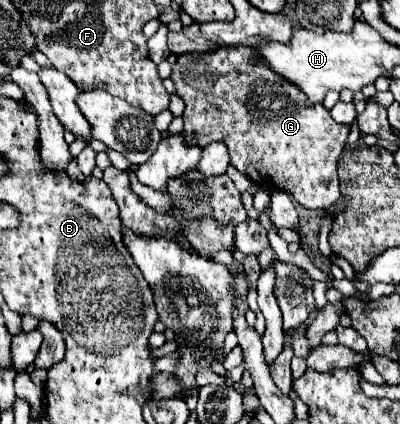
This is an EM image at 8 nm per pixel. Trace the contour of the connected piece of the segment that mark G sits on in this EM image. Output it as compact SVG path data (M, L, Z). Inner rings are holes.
M227 47L215 49L211 53L187 53L187 57L179 57L173 65L171 81L175 83L177 95L185 101L185 137L191 145L205 147L213 141L223 141L231 155L231 165L235 165L243 175L255 181L263 189L281 189L295 197L299 205L305 209L327 209L331 203L339 199L339 177L337 177L337 161L345 147L347 135L351 131L349 125L339 125L333 121L329 109L323 103L307 101L305 93L291 85L291 81L283 81L273 69L267 69L259 57L255 57L255 49L247 47Z

